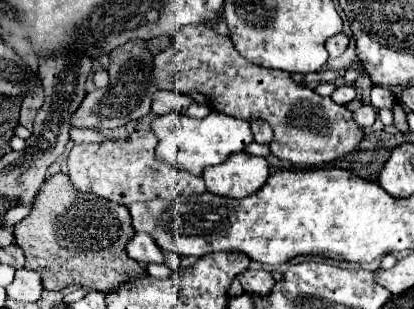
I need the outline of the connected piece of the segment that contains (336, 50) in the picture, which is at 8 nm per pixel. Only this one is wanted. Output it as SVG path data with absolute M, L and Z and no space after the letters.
M343 32L327 40L327 52L329 52L329 56L341 56L347 50L347 46L349 46L349 38Z

